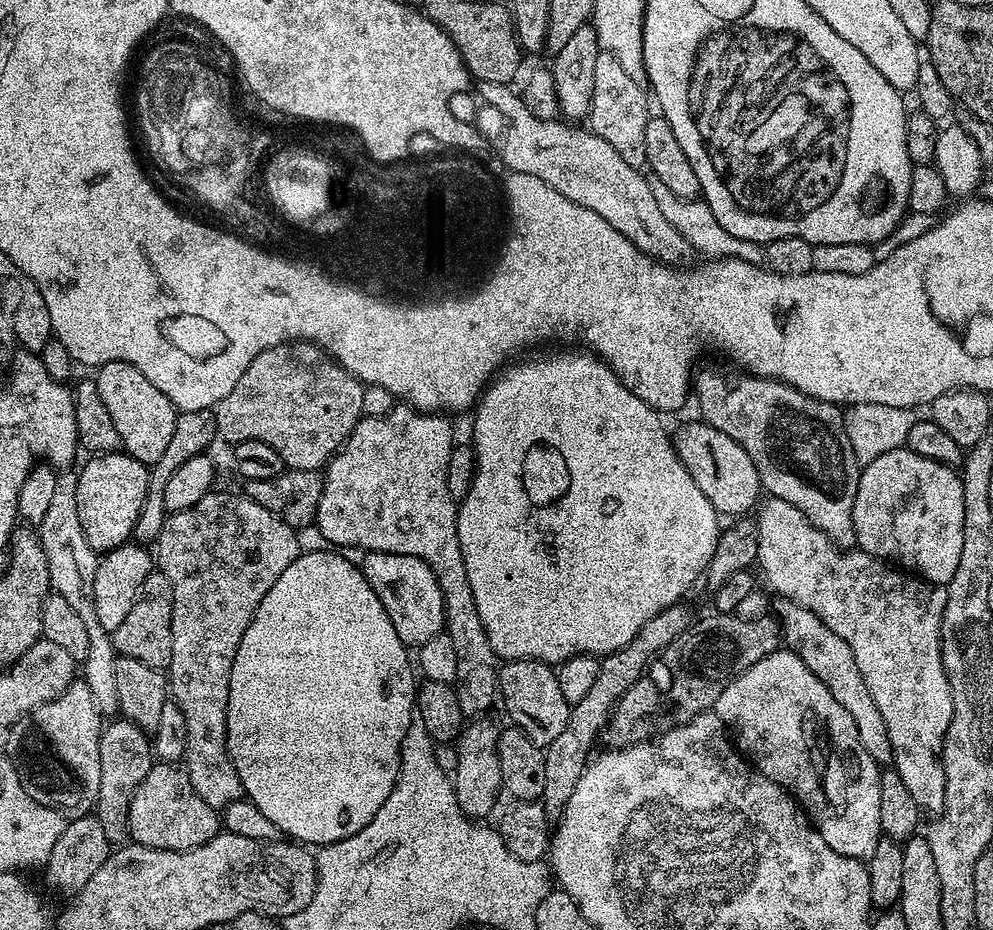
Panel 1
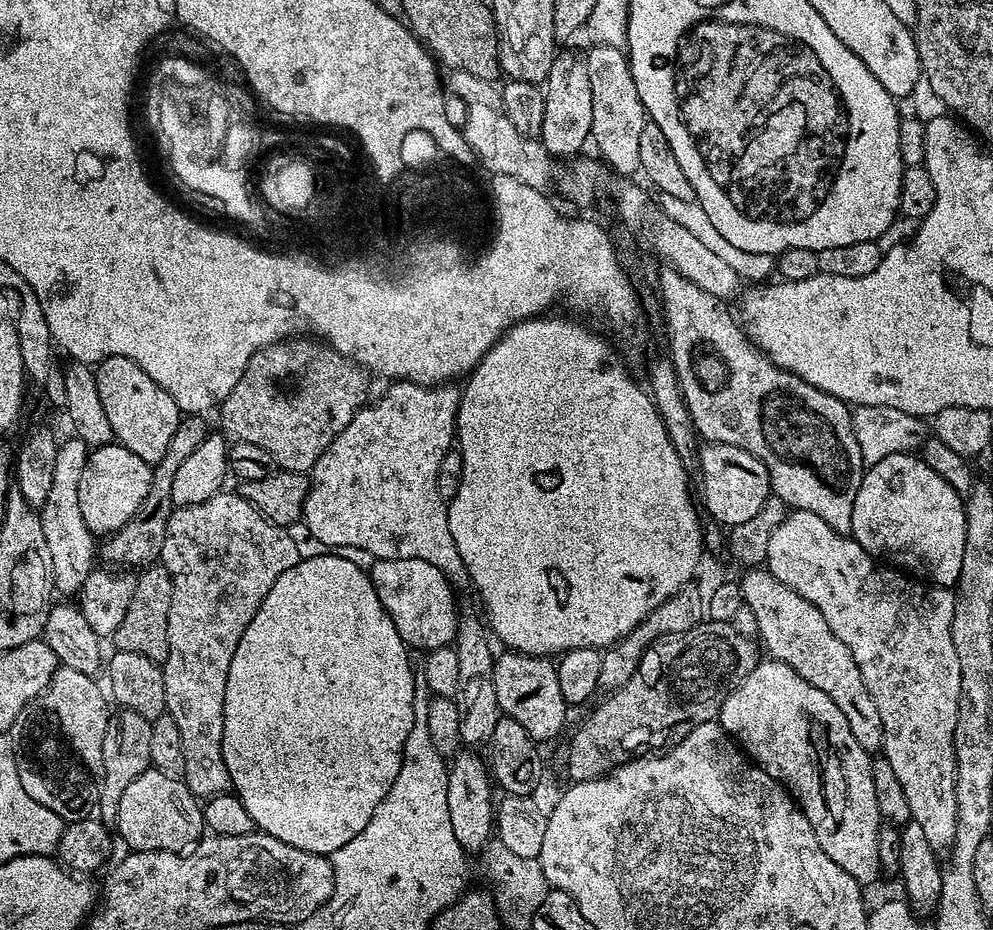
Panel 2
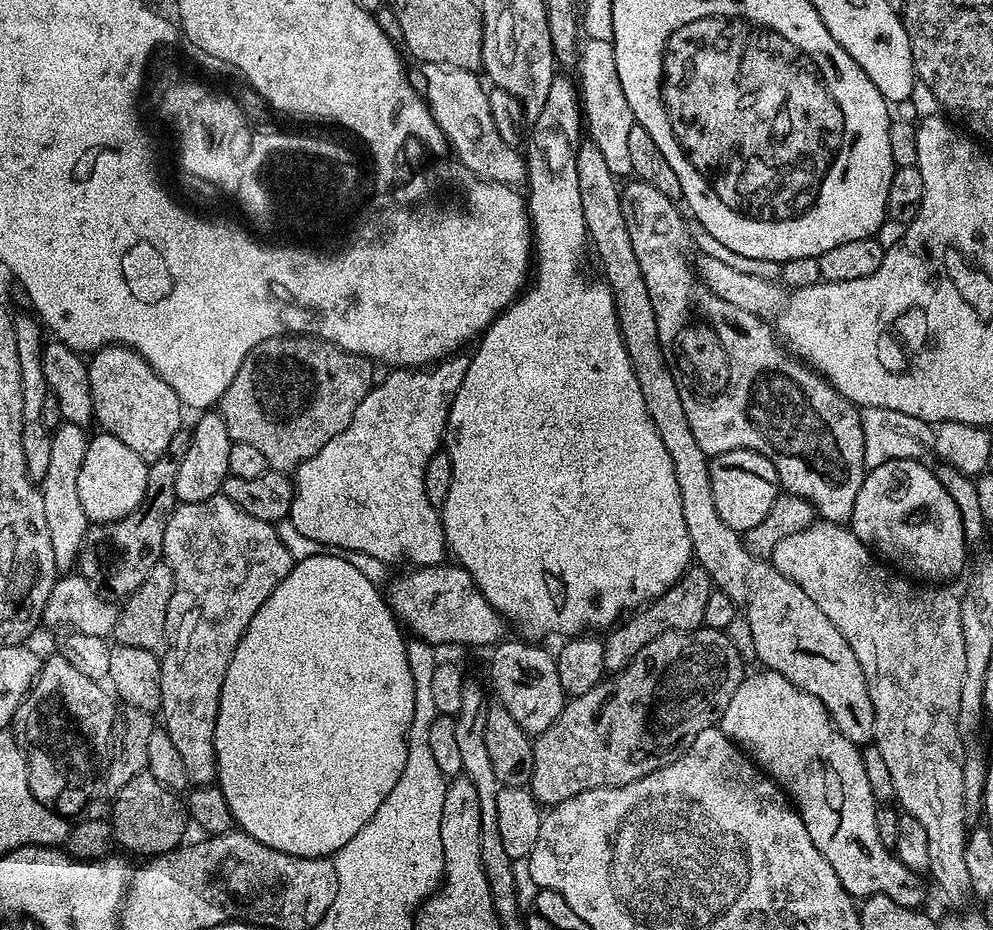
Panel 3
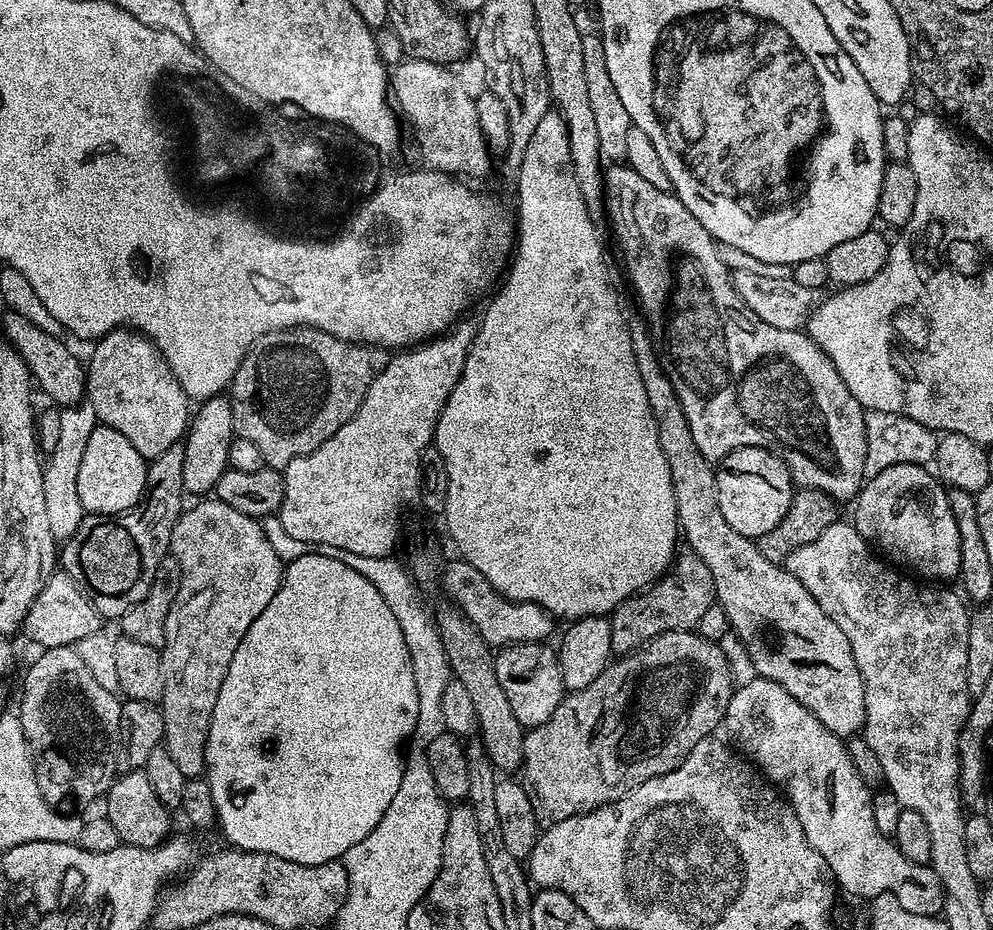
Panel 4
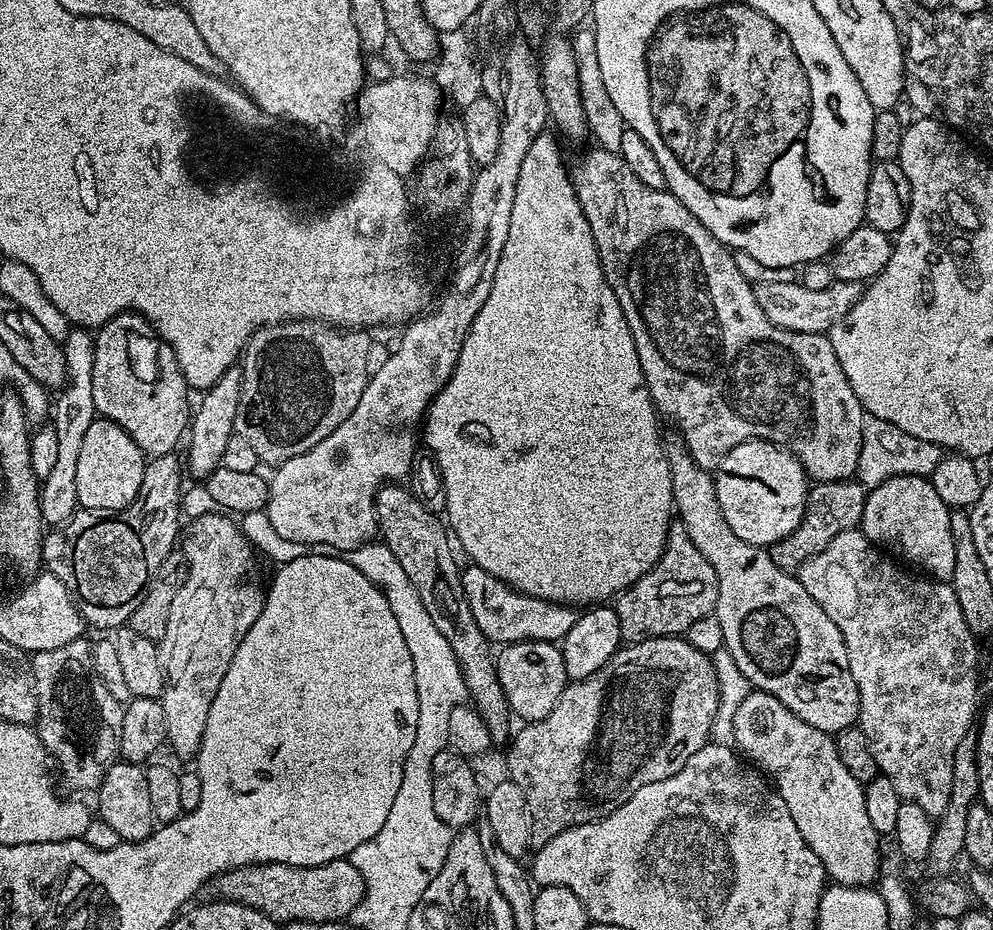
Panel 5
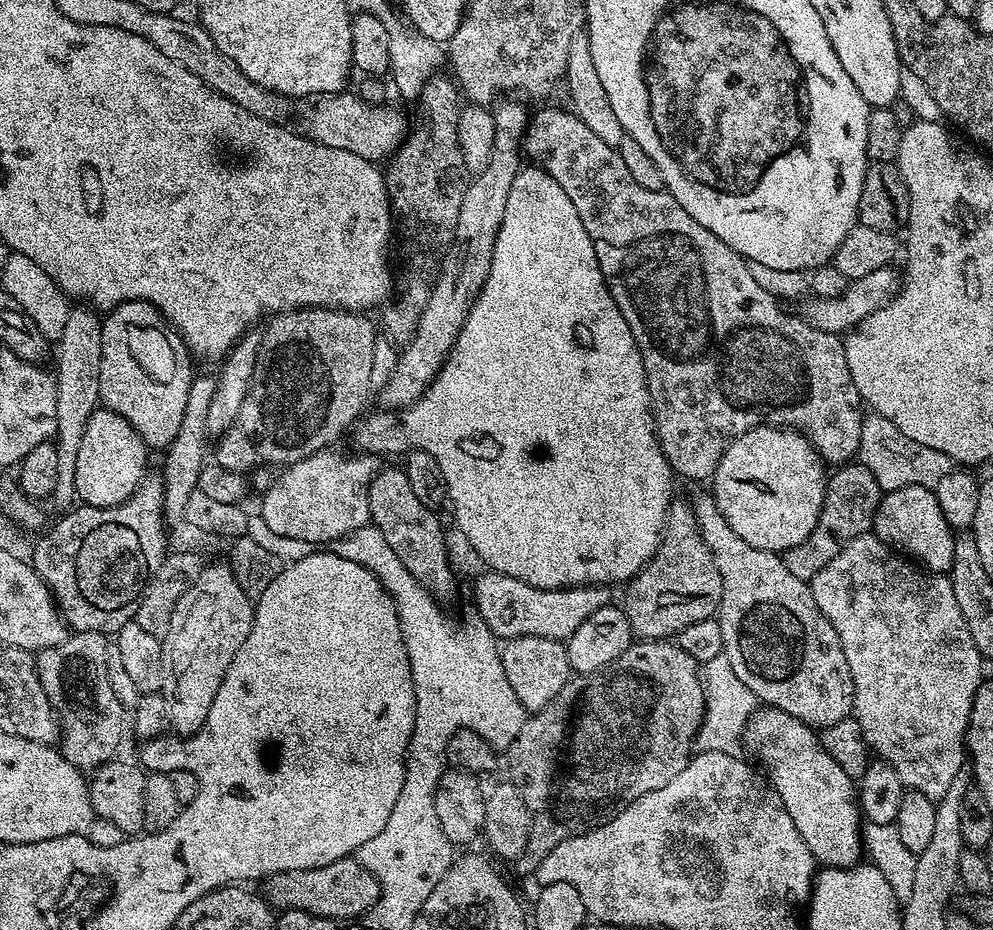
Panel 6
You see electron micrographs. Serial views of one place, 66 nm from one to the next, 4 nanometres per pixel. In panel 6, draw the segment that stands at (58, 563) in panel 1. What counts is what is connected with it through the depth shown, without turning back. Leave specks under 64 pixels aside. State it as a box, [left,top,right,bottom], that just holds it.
[50,307,102,512]

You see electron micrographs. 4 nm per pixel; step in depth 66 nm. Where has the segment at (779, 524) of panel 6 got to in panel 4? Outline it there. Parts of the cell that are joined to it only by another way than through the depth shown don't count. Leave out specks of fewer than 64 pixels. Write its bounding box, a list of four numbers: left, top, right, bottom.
[716,448,794,538]

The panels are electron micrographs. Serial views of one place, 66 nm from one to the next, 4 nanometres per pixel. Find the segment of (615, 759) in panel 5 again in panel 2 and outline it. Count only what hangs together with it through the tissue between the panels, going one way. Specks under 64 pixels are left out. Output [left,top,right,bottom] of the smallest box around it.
[568,619,761,781]

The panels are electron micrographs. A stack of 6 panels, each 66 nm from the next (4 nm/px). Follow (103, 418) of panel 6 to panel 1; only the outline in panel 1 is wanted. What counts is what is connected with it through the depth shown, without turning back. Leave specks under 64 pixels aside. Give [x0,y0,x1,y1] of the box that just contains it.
[76,450,149,553]

